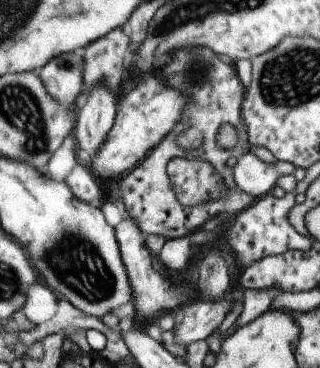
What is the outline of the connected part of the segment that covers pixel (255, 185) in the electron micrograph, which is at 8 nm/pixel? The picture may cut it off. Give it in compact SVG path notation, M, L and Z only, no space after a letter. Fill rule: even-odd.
M249 151L233 159L231 169L233 183L238 188L235 193L240 192L253 198L270 193L279 177L291 175L295 171L291 163L275 160L275 163L267 165Z

